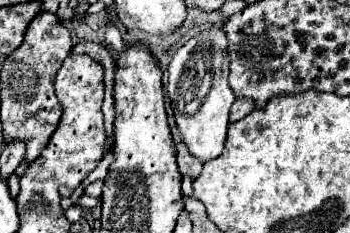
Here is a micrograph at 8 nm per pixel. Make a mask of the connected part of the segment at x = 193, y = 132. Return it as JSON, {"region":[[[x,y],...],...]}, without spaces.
{"region":[[[213,27],[191,37],[183,47],[177,49],[169,63],[167,91],[175,123],[181,133],[181,141],[187,145],[189,153],[201,163],[221,155],[229,125],[229,109],[235,101],[233,91],[227,83],[229,59],[225,57],[225,45],[225,31],[221,27]]]}

